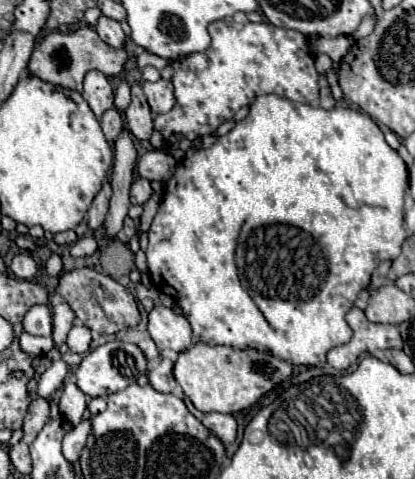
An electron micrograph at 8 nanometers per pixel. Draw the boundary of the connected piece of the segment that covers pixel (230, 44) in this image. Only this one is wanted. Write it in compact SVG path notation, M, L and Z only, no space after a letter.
M218 20L208 26L208 32L212 36L212 44L208 52L194 52L182 60L174 60L174 98L176 104L170 112L158 114L154 118L154 128L164 136L166 142L174 136L194 140L196 136L212 134L222 122L230 120L242 106L248 106L258 94L278 94L294 102L304 102L314 106L314 86L316 86L316 106L318 106L318 72L314 68L314 56L310 54L308 40L304 34L298 34L296 30L276 28L272 24L260 22L260 24L236 24L232 20Z

